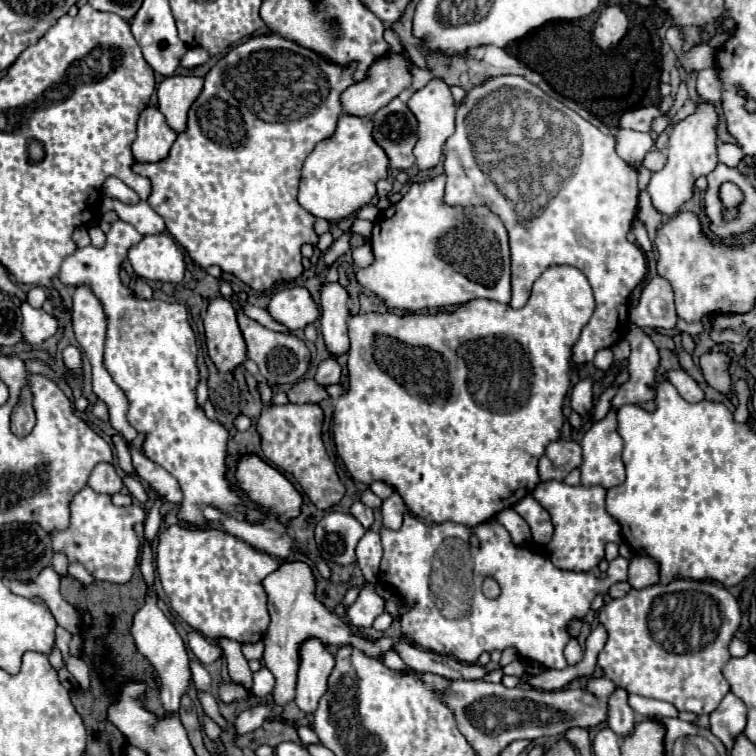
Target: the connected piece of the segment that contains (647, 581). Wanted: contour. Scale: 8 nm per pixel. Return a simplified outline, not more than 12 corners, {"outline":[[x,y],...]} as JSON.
{"outline":[[652,558],[630,560],[628,582],[632,588],[658,584],[660,572]]}

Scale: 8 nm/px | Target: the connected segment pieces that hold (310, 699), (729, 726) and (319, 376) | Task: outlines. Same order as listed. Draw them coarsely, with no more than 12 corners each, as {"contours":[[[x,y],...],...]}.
{"contours":[[[320,640],[300,648],[294,702],[316,712],[334,656]],[[732,692],[710,714],[728,752],[746,728],[746,706]],[[336,358],[320,362],[314,380],[324,388],[340,382]]]}

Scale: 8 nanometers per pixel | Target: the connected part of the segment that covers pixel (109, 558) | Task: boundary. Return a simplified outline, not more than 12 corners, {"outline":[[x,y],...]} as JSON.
{"outline":[[82,488],[54,552],[96,580],[126,584],[141,542],[140,506]]}

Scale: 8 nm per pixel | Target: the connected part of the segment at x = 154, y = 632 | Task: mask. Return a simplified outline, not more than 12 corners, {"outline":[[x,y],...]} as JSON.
{"outline":[[148,586],[132,636],[156,668],[166,716],[190,684],[190,658]]}

